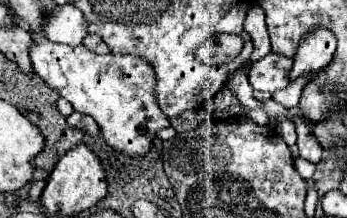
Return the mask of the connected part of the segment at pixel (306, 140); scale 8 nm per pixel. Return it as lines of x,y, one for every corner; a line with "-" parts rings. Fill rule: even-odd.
292,119
292,123
296,125
298,131
298,149
300,149
300,157
304,157
310,163
320,163
322,159
322,145
314,139
314,135
310,135
310,127
306,127
306,119

